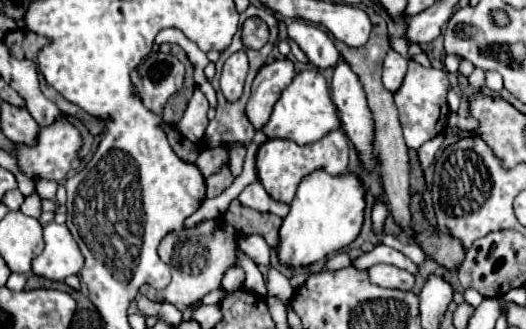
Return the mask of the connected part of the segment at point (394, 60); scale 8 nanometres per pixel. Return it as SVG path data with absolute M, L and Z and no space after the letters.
M390 49L384 59L384 75L382 75L384 87L388 91L394 93L402 85L402 79L406 75L406 67L408 67L408 59L404 59L400 53Z

